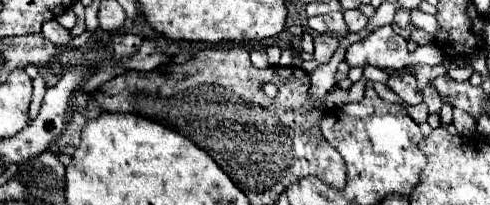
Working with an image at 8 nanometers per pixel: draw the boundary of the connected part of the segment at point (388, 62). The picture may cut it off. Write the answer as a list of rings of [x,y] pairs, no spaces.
[[[391,25],[377,27],[363,41],[353,43],[345,53],[349,67],[373,65],[379,69],[403,69],[417,63],[438,65],[444,59],[445,53],[434,44],[418,46],[416,51],[409,53],[405,37],[397,35]]]

